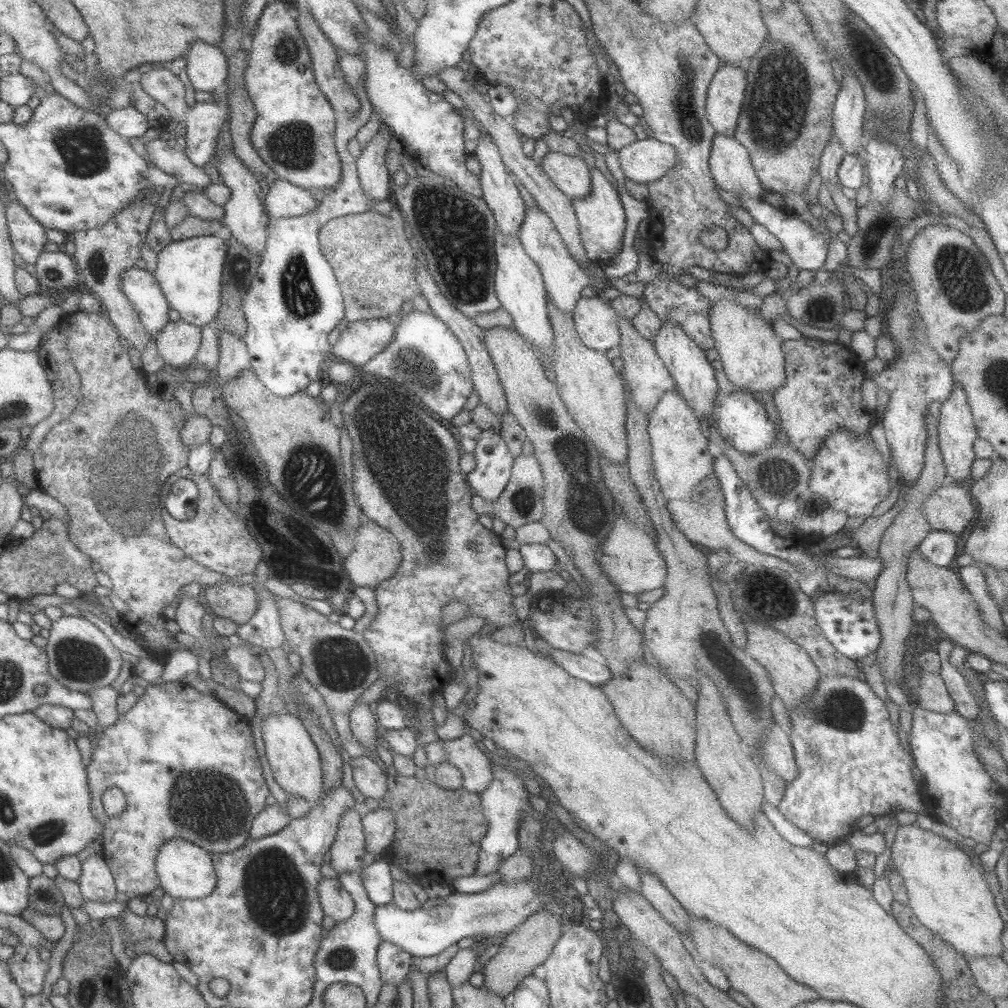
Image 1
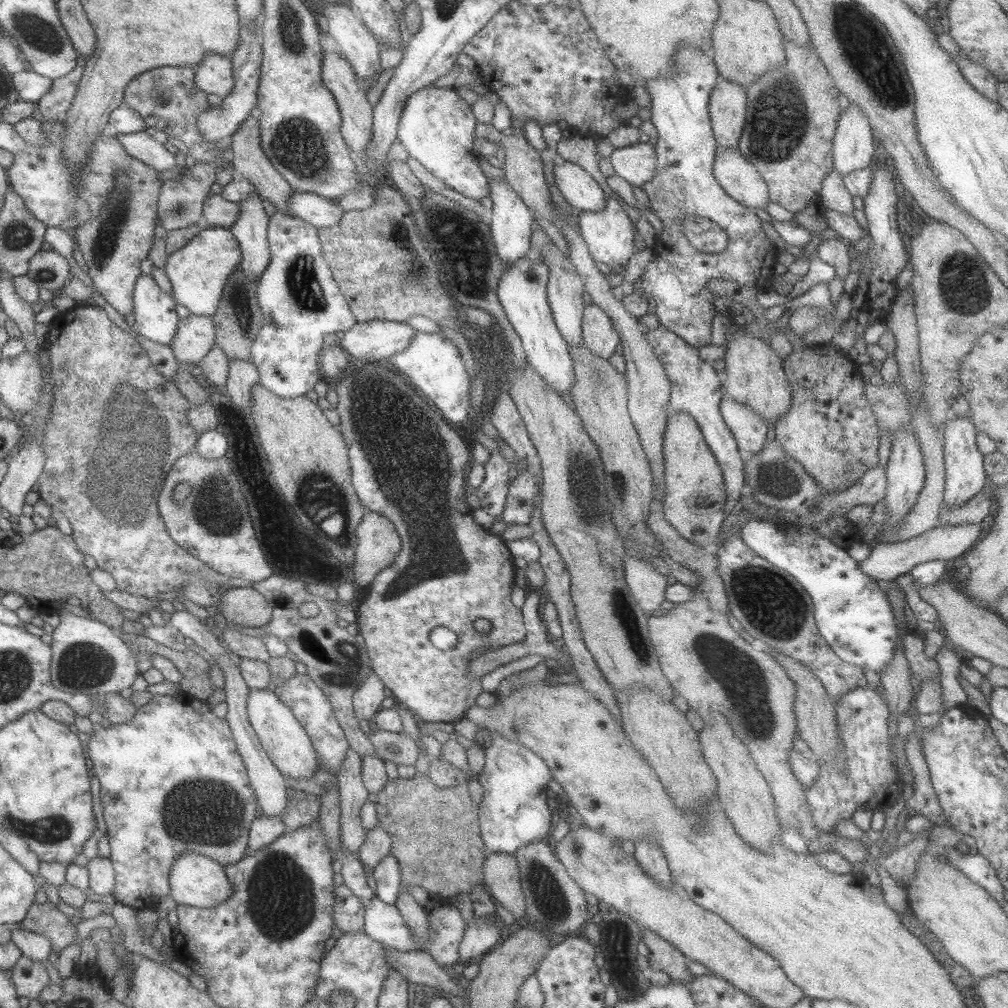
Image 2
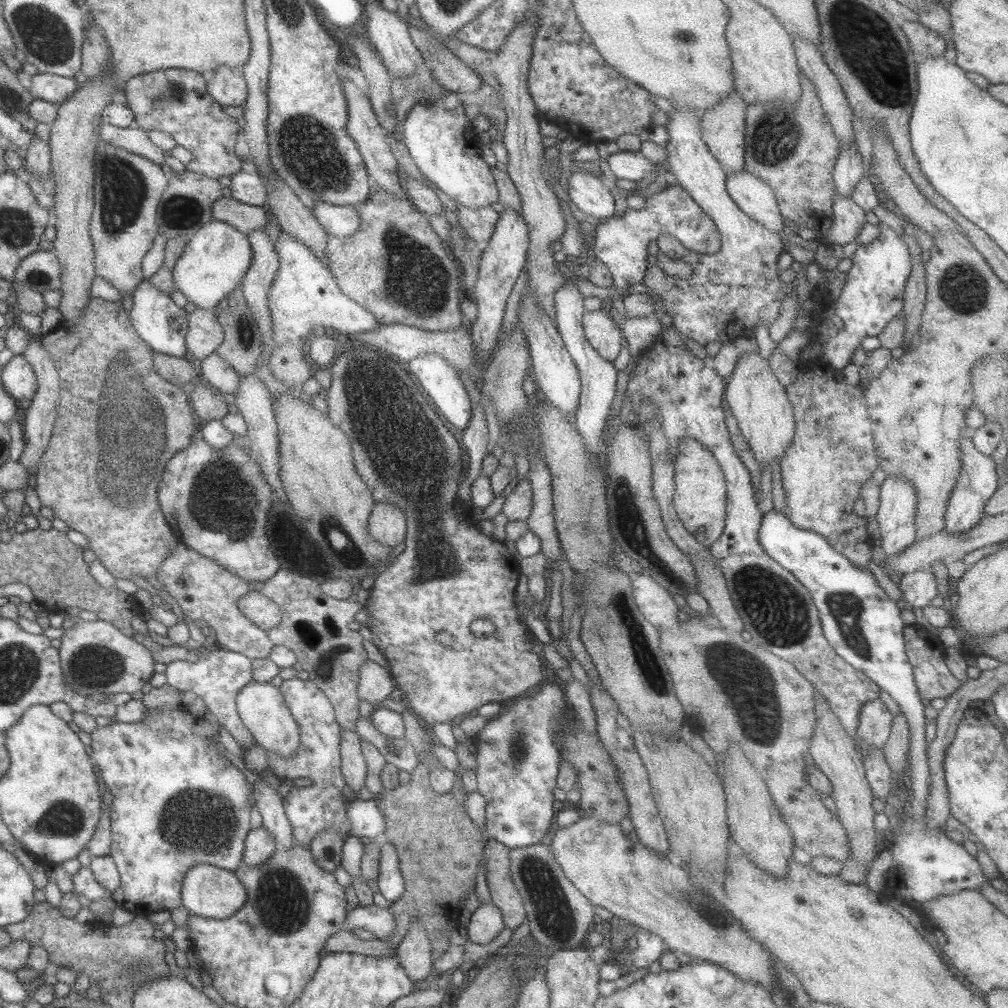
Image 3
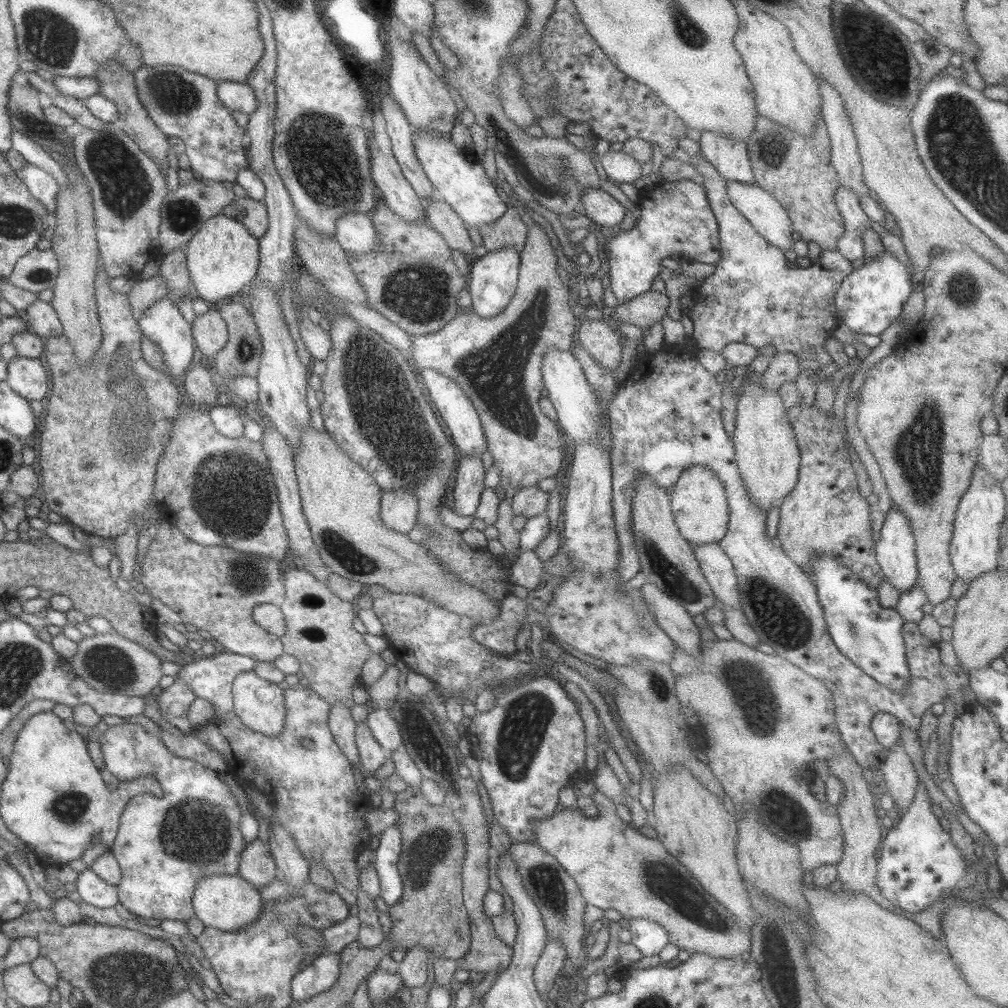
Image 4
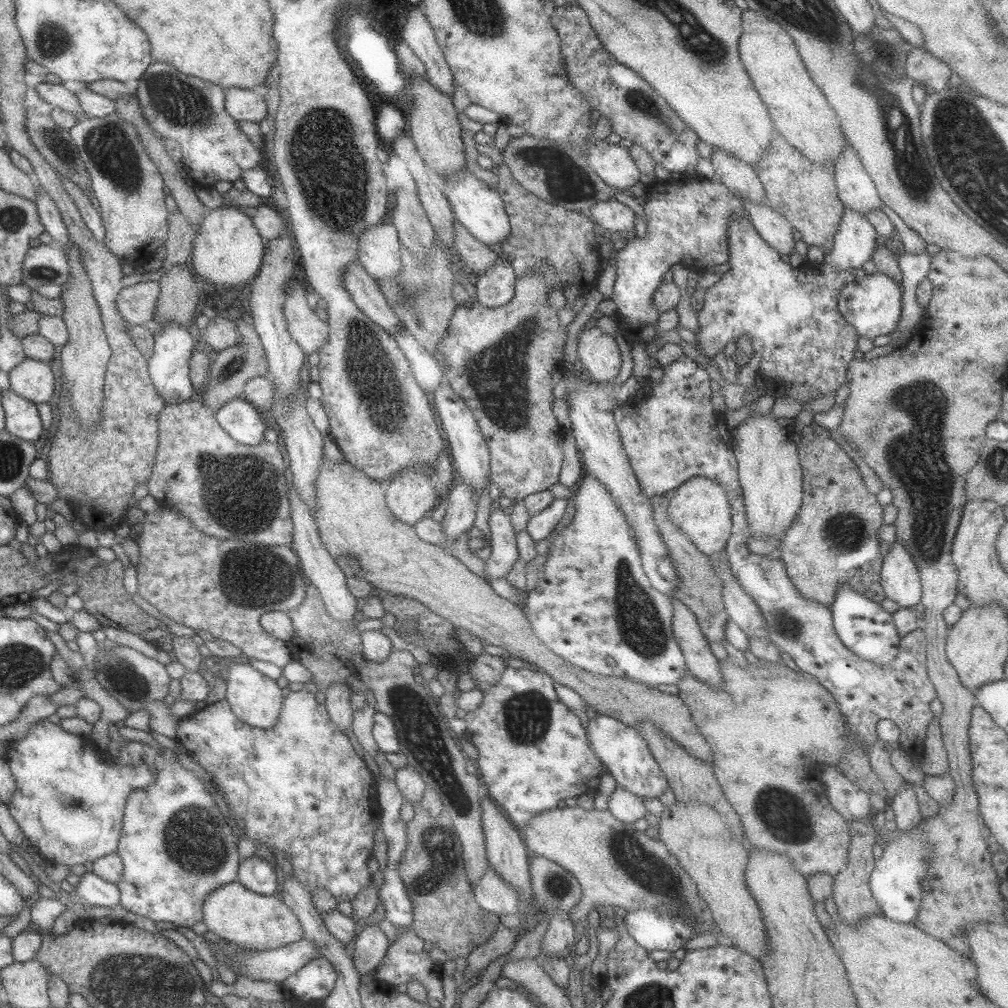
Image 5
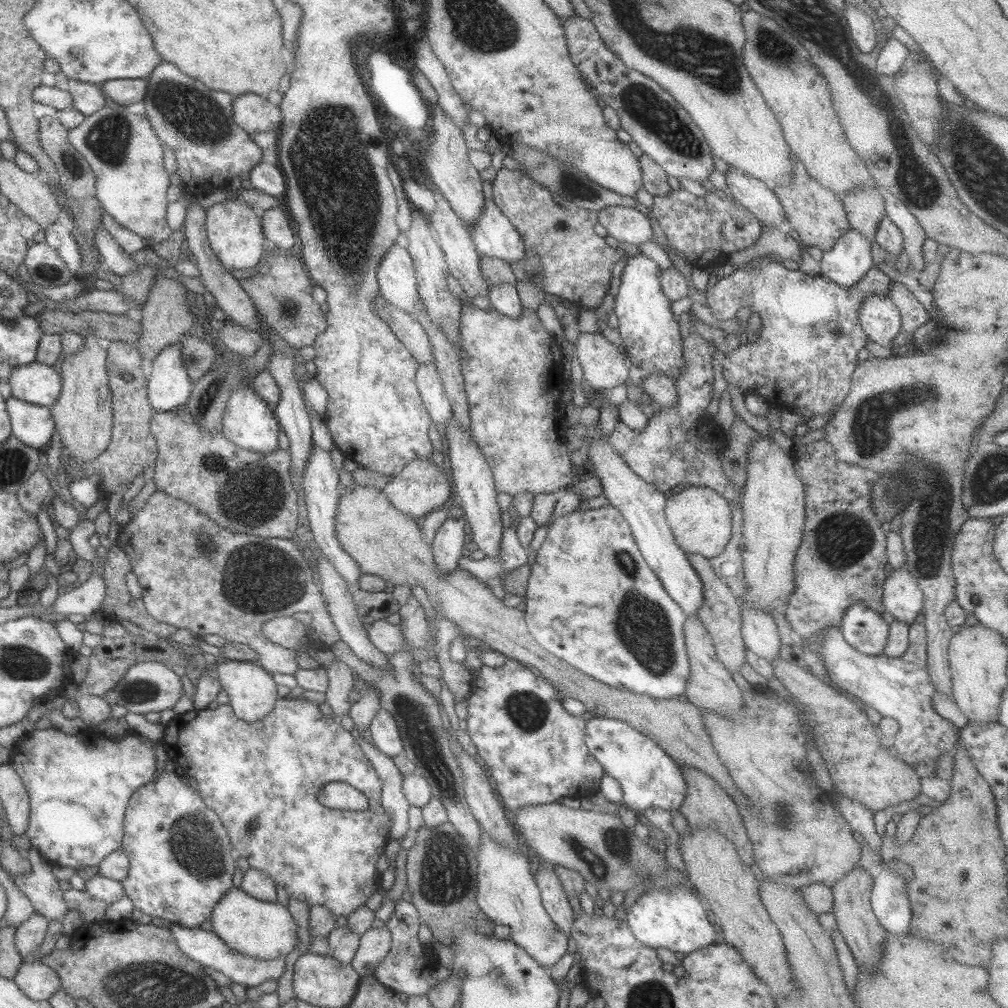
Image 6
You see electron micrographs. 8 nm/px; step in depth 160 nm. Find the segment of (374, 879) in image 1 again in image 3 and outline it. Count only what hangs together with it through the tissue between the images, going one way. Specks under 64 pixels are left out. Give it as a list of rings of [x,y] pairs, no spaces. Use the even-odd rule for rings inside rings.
[[[383,841],[381,845],[381,859],[379,864],[379,892],[390,902],[400,900],[405,892],[405,880],[400,870],[399,854],[397,847]]]

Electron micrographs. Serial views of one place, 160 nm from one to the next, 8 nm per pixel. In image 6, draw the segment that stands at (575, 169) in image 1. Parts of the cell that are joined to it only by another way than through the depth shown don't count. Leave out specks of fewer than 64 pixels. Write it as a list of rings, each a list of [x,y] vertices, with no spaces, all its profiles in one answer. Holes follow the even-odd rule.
[[[607,206],[598,212],[598,222],[620,242],[642,244],[654,240],[650,219],[635,208]]]

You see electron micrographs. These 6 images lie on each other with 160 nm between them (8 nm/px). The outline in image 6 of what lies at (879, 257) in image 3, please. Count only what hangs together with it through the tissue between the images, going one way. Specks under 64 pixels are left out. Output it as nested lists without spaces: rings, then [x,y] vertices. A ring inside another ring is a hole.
[[[886,295],[867,296],[858,310],[862,330],[870,341],[893,348],[892,340],[901,330],[901,315]]]

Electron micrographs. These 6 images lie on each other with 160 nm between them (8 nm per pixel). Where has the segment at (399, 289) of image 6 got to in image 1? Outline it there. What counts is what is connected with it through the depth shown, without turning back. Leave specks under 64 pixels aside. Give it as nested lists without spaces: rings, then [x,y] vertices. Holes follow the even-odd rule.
[[[284,179],[270,182],[265,196],[269,218],[288,218],[306,214],[319,205],[311,191]]]

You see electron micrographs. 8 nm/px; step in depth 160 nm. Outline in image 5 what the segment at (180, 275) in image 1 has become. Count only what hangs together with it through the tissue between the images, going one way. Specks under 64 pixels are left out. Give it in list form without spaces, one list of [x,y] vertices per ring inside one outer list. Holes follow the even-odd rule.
[[[222,206],[211,209],[203,219],[193,240],[193,252],[188,262],[191,269],[214,286],[234,289],[252,282],[262,266],[266,243],[250,217],[237,207]]]

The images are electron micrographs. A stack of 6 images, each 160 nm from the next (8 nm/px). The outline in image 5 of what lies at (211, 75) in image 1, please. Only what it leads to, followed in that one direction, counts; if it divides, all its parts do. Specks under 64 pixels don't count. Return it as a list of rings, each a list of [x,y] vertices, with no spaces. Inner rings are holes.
[[[232,86],[225,89],[225,108],[237,121],[260,122],[267,116],[267,104],[261,90]]]

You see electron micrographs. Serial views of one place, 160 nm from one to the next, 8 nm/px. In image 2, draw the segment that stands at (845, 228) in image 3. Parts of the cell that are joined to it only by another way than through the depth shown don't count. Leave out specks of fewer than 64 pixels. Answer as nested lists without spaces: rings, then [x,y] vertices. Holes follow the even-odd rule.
[[[833,169],[822,181],[820,196],[820,202],[825,208],[852,215],[854,210],[853,196],[843,183],[843,176],[840,176],[836,170]]]

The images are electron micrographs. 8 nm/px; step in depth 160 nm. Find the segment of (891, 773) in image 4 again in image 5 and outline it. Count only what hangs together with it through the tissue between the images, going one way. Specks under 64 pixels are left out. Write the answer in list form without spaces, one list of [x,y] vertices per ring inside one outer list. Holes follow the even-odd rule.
[[[905,783],[899,788],[898,793],[891,799],[891,808],[895,812],[897,830],[909,831],[920,824],[924,818],[918,808],[918,800],[912,783]]]

